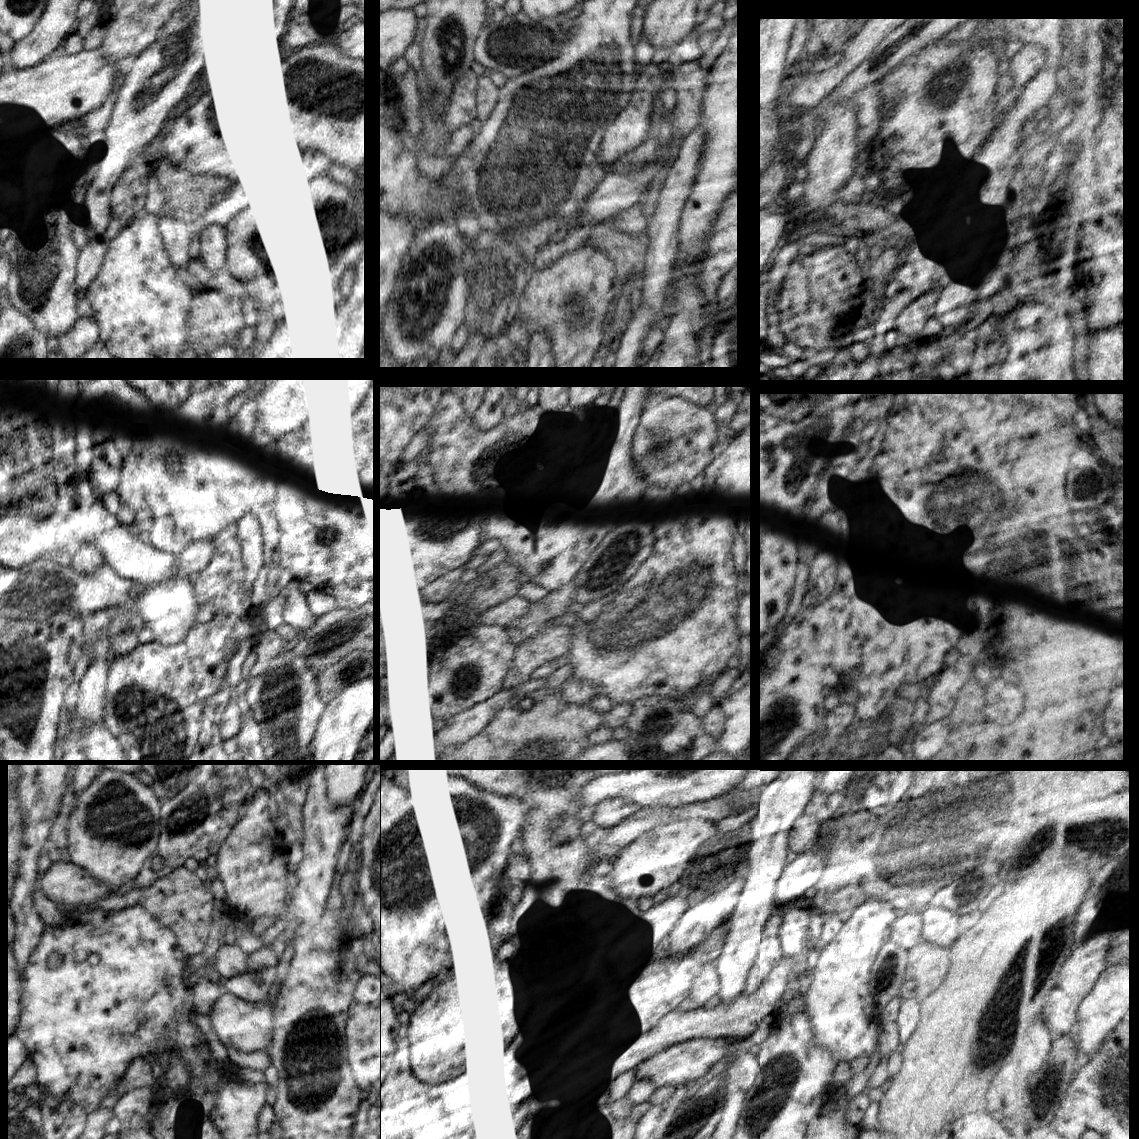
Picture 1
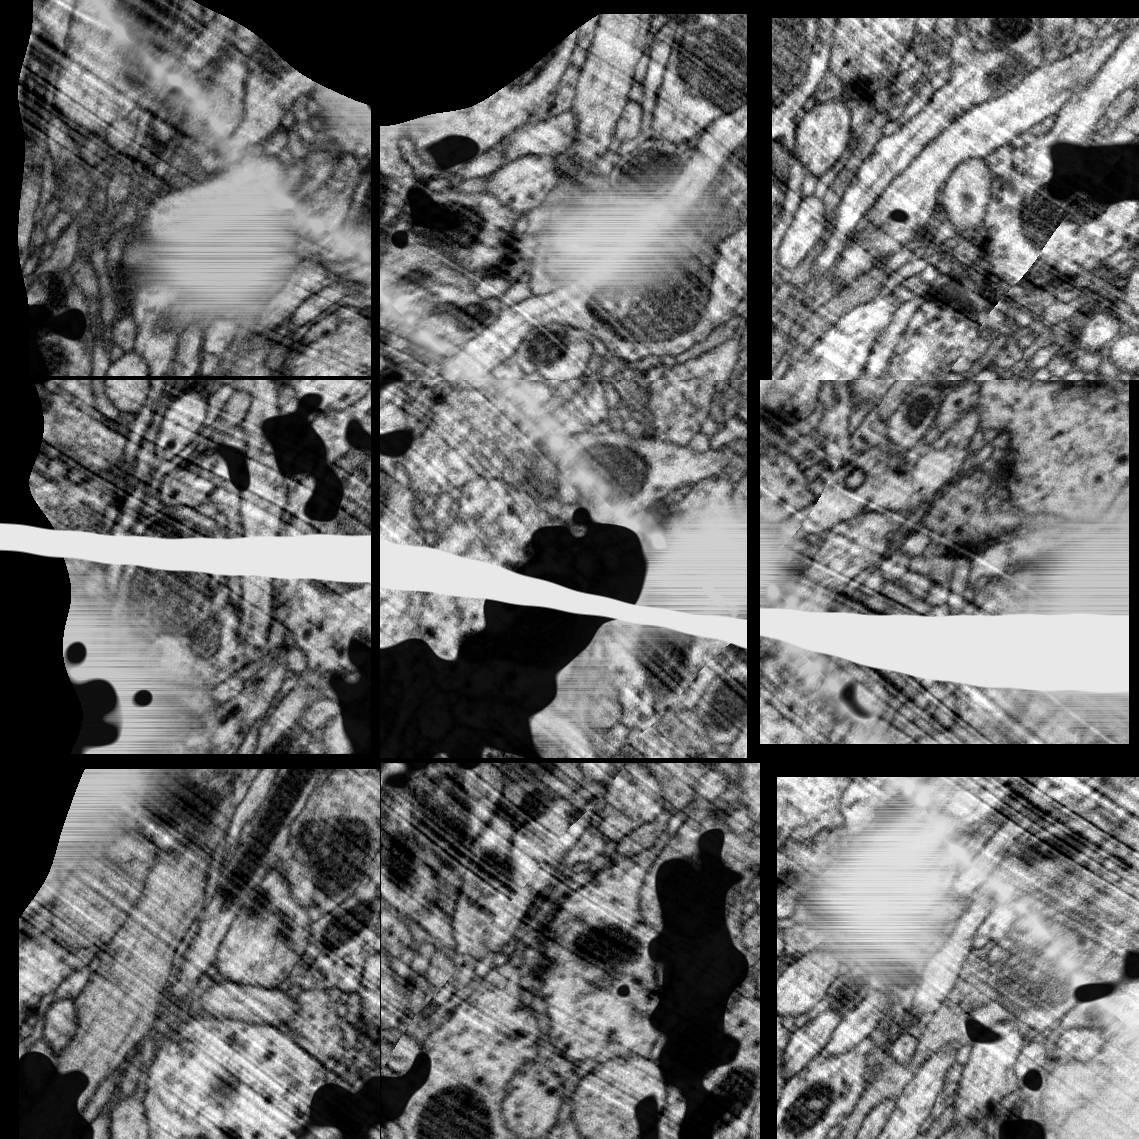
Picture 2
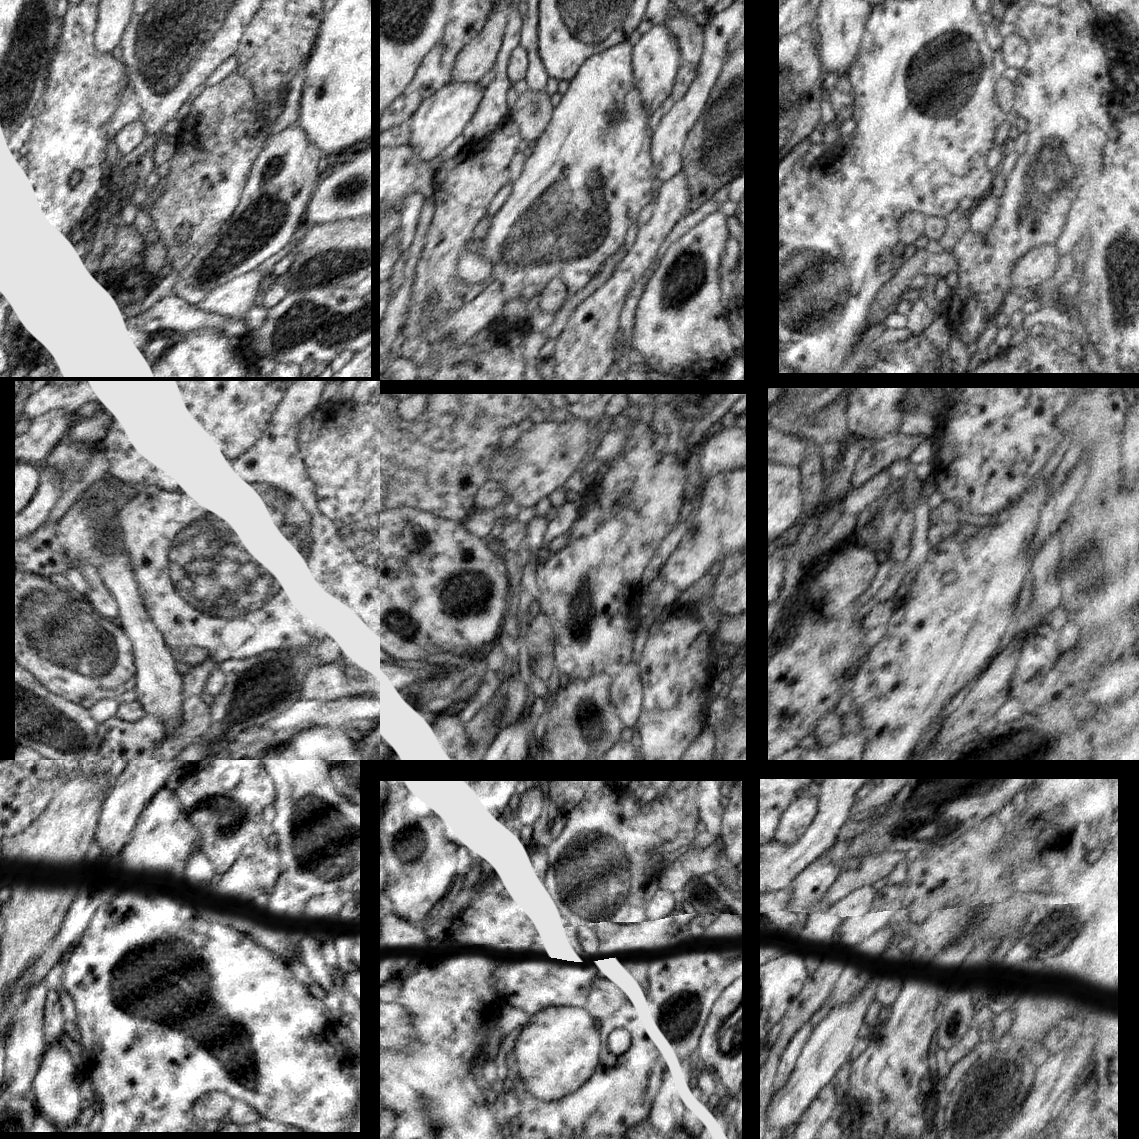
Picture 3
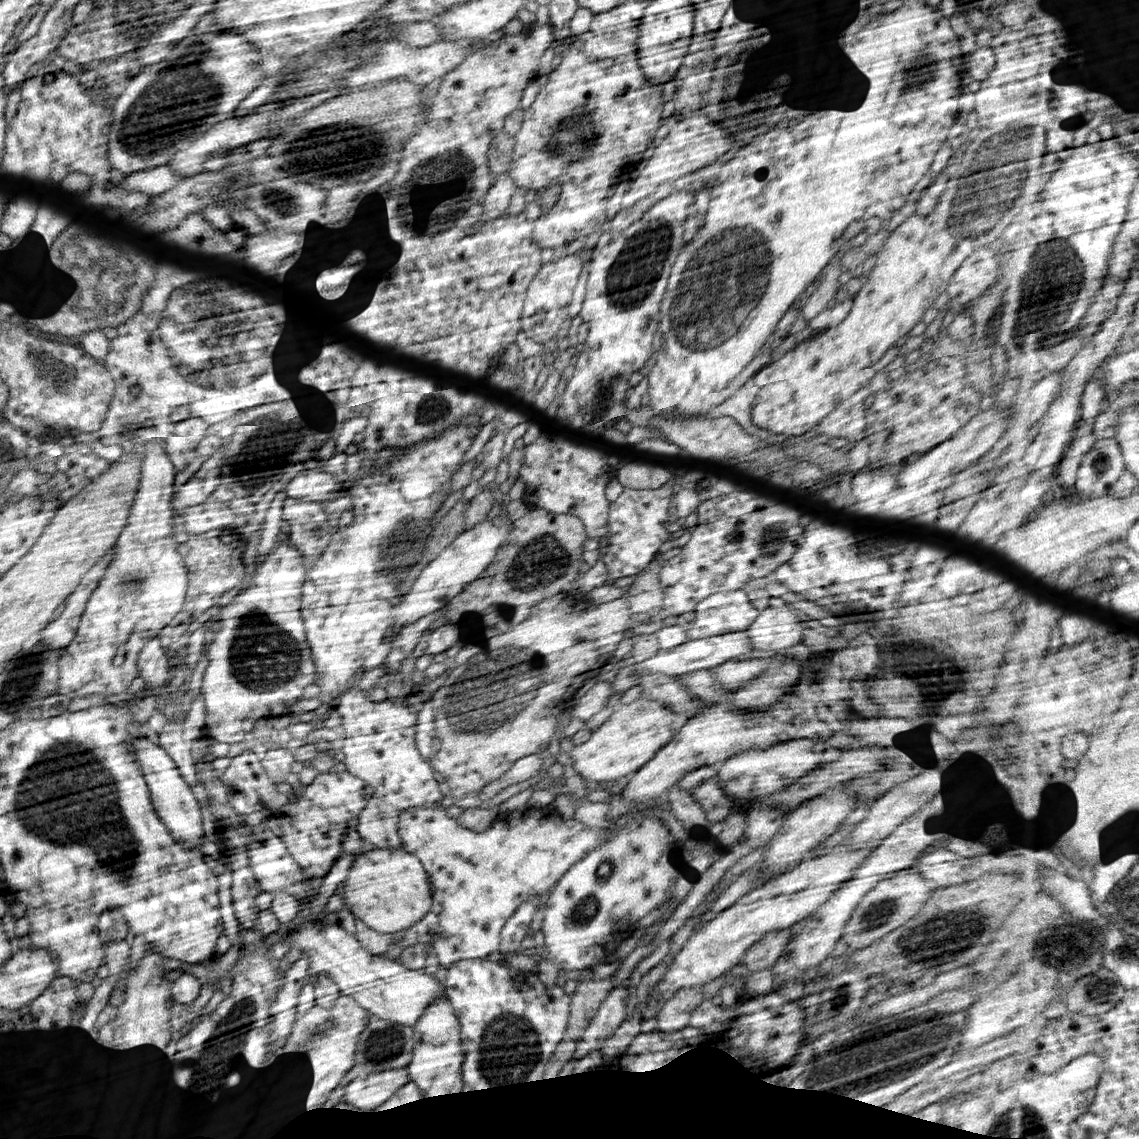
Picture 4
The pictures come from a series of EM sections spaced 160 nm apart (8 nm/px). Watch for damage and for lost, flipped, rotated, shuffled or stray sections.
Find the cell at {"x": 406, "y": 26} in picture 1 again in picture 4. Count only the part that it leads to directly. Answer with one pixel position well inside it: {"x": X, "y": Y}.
{"x": 471, "y": 21}

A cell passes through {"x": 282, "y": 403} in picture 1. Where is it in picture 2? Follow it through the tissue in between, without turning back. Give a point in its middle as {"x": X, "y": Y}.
{"x": 680, "y": 268}

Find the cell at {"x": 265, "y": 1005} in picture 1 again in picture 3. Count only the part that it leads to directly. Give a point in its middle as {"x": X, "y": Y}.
{"x": 447, "y": 1134}

